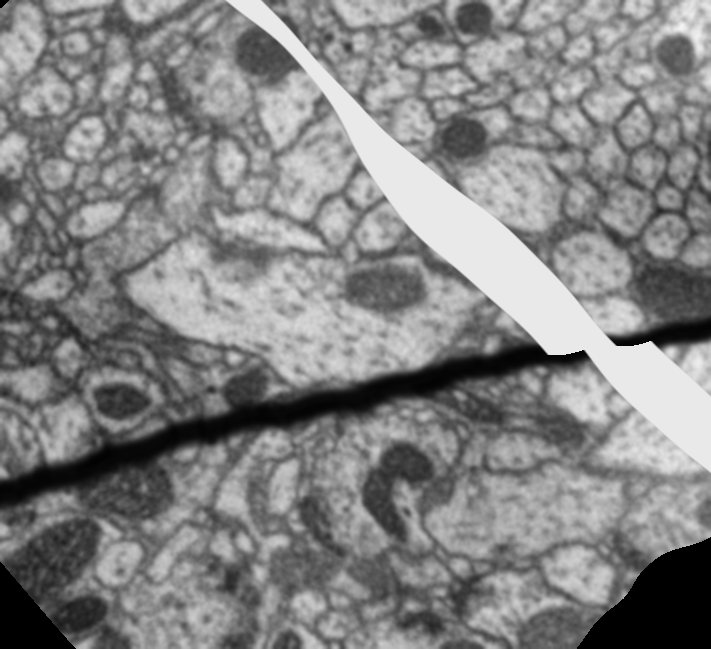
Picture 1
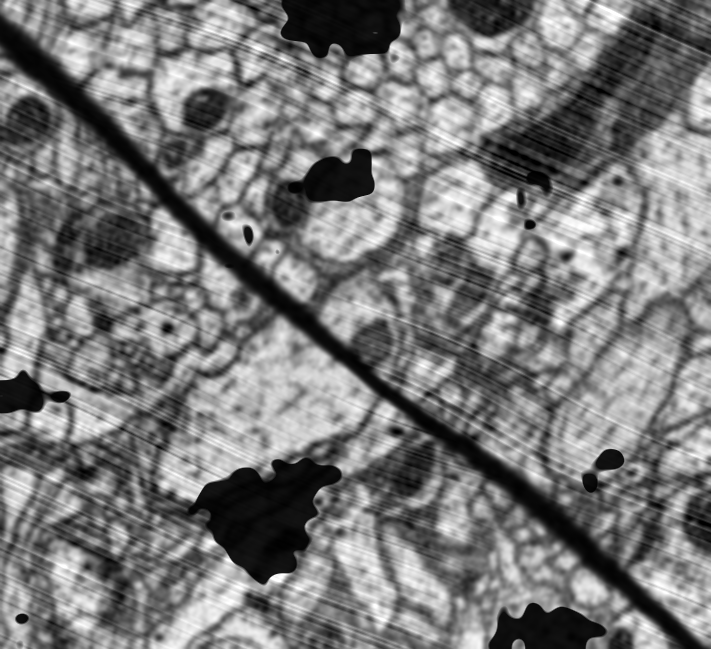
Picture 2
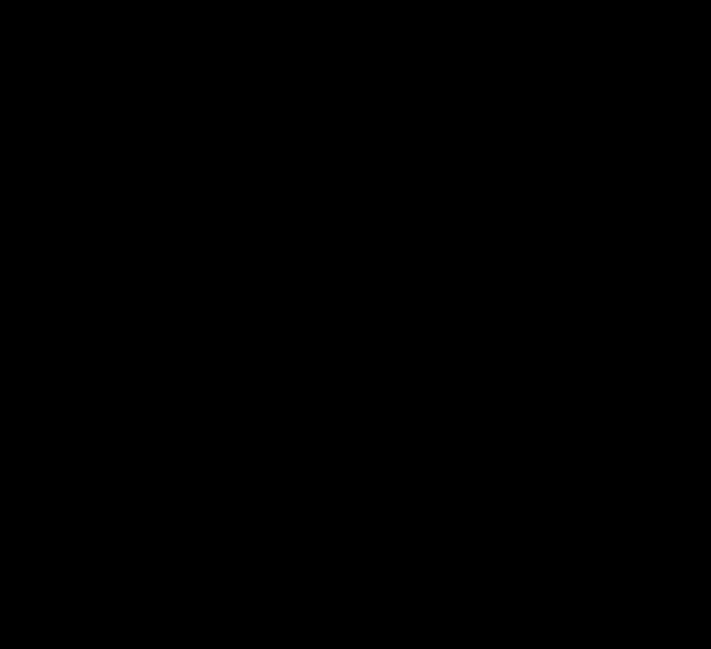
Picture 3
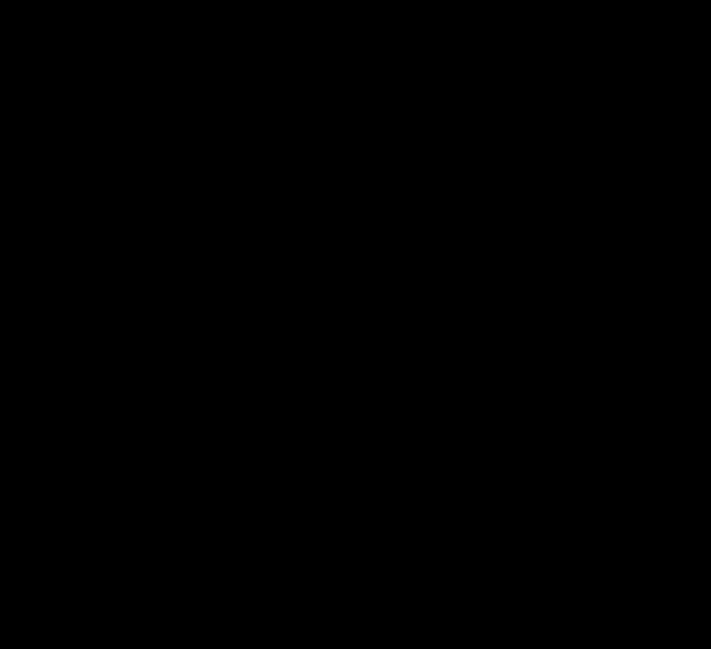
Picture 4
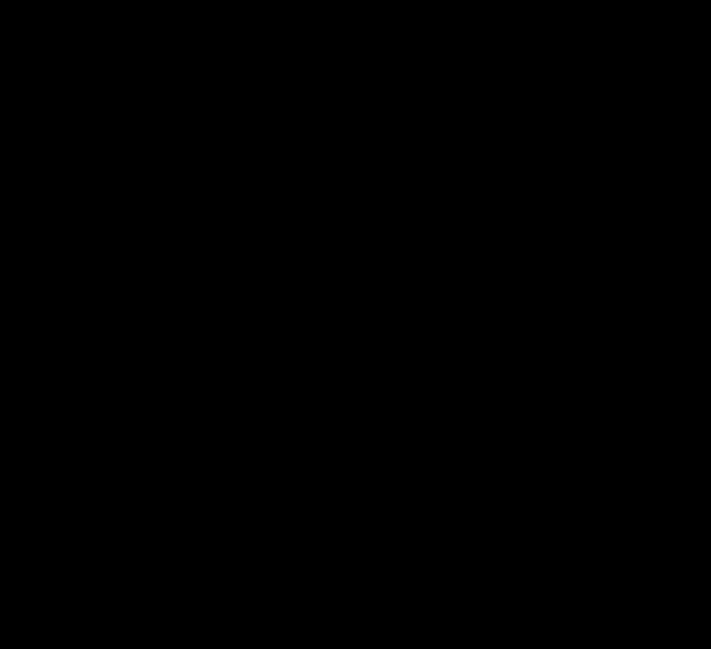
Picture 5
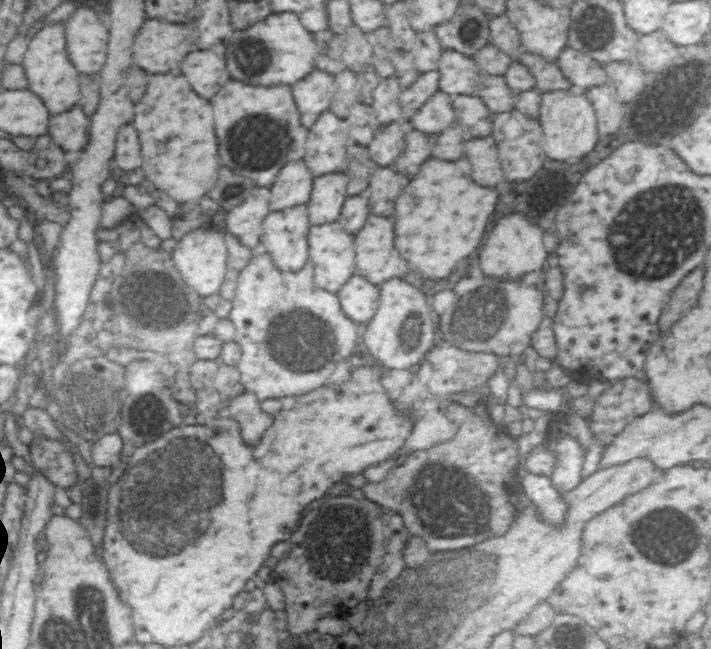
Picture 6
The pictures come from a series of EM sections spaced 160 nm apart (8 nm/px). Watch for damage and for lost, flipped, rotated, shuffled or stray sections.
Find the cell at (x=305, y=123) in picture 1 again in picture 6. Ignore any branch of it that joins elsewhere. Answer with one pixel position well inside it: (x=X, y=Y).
(x=201, y=257)

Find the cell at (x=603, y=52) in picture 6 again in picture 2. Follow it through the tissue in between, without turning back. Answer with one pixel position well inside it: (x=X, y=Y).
(x=558, y=29)

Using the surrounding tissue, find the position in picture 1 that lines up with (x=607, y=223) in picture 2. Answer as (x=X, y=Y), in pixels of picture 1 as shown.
(x=605, y=390)

